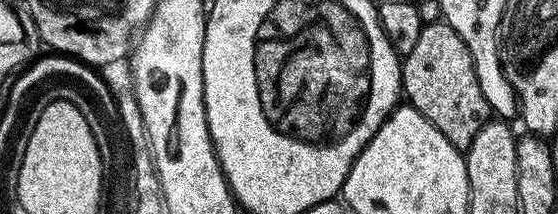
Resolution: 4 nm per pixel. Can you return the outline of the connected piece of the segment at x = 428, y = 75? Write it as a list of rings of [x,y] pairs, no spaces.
[[[442,20],[424,25],[421,36],[413,52],[402,59],[403,94],[406,101],[449,144],[453,144],[461,152],[466,152],[473,144],[473,136],[481,132],[493,115],[485,95],[481,92],[481,84],[477,84],[477,72],[473,68],[473,56],[469,56],[469,48],[465,48],[465,40],[453,32],[453,28]]]

